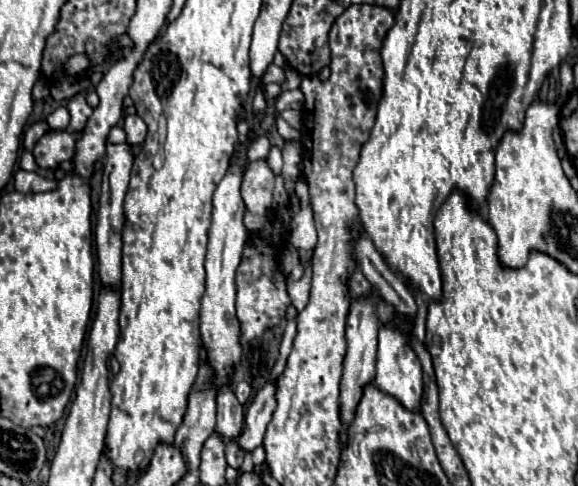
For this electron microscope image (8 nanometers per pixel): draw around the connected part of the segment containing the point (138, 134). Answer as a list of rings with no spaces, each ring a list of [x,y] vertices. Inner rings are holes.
[[[127,116],[125,118],[125,126],[123,126],[125,134],[127,134],[127,144],[131,146],[141,146],[145,142],[147,136],[147,126],[139,116]]]

